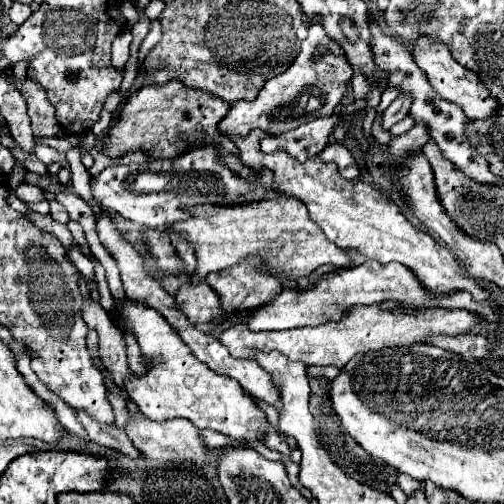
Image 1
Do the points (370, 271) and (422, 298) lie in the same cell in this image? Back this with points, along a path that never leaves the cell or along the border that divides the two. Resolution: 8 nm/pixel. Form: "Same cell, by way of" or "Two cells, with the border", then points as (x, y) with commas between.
Same cell, by way of (387, 281), (413, 295)

